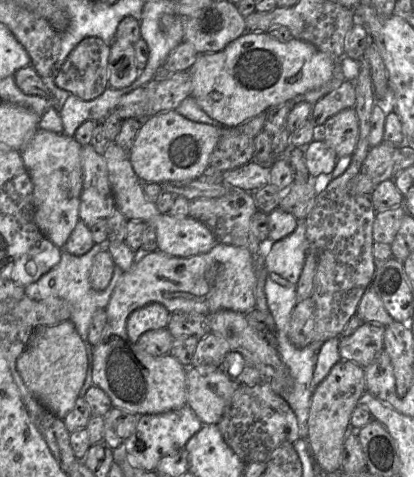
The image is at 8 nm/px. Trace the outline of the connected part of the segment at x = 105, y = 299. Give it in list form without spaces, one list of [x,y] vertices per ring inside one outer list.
[[[108,238],[102,243],[94,243],[93,247],[81,256],[75,256],[67,251],[62,251],[61,259],[57,265],[51,270],[42,275],[37,281],[28,284],[24,287],[25,294],[34,300],[45,300],[48,298],[61,298],[64,299],[70,306],[71,316],[70,321],[73,322],[77,332],[83,340],[87,352],[88,369],[84,384],[80,390],[80,396],[85,396],[88,389],[94,385],[92,380],[93,372],[93,352],[92,345],[88,339],[89,325],[93,314],[99,309],[105,309],[107,306],[112,292],[121,278],[123,271],[117,265],[114,265],[113,275],[108,286],[102,291],[95,291],[89,283],[90,269],[92,266],[93,257],[98,252],[108,250]]]

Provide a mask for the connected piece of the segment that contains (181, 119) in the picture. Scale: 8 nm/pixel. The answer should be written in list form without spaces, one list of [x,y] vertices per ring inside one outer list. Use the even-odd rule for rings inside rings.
[[[175,110],[157,113],[142,121],[128,151],[129,162],[135,174],[144,183],[200,178],[209,168],[210,155],[222,127],[218,124],[194,122]]]

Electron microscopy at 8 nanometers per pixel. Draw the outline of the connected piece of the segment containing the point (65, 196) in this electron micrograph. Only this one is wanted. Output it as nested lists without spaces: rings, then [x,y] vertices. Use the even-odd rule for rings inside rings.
[[[39,129],[19,151],[33,183],[33,218],[38,229],[54,245],[63,249],[79,219],[83,173],[82,146],[74,137]]]

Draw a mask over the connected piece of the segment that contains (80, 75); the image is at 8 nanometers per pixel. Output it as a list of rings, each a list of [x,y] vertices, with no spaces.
[[[98,37],[82,39],[69,53],[57,73],[53,73],[55,85],[83,100],[91,100],[103,93],[108,87],[108,58],[110,44]]]

